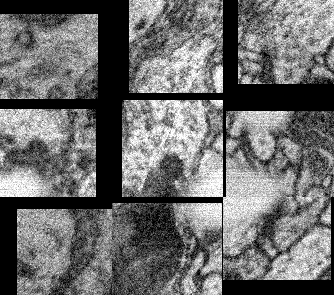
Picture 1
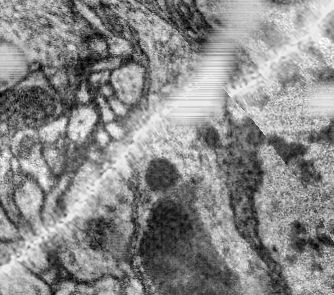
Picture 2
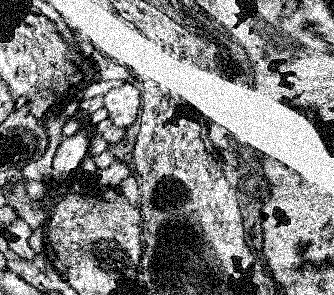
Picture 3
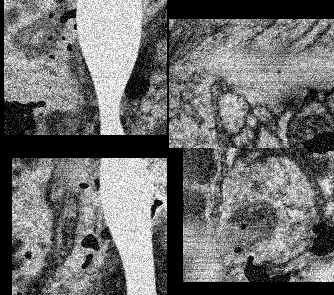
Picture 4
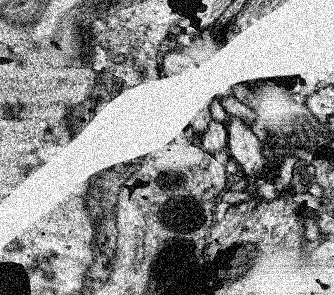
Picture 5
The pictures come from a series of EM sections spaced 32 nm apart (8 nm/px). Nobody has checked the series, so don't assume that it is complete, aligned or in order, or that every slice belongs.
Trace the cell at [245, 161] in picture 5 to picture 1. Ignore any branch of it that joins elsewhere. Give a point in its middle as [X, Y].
[260, 138]

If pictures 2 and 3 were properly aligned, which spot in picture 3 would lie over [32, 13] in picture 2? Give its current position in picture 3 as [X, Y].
[27, 37]

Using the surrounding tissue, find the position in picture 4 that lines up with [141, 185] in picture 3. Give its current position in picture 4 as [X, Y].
[223, 151]

